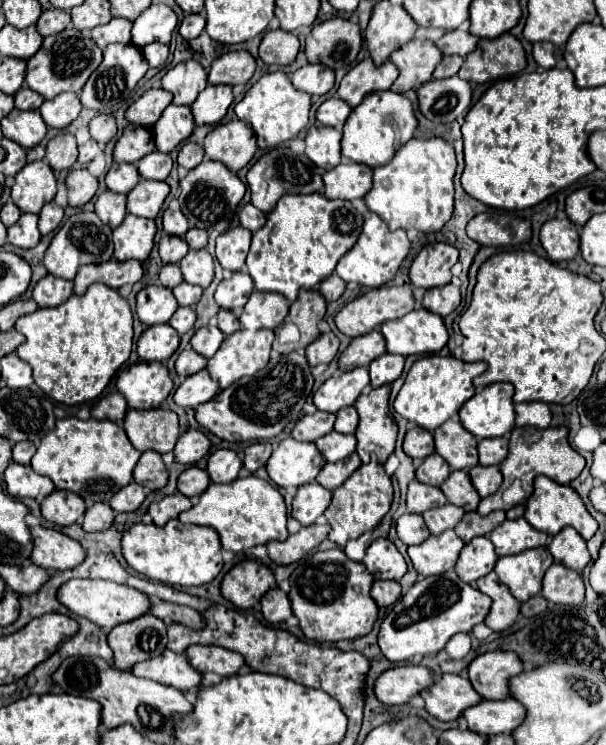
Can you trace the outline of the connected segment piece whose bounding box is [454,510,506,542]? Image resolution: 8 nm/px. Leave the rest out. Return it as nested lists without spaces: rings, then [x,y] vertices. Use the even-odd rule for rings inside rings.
[[[502,510],[490,512],[488,516],[480,516],[478,512],[466,512],[460,524],[454,528],[454,532],[464,540],[470,542],[476,536],[486,536],[490,534],[498,524],[506,520],[506,514]]]

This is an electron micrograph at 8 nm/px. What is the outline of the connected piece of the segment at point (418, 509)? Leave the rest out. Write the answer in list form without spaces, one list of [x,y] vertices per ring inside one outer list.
[[[412,480],[408,484],[408,498],[406,498],[408,512],[422,514],[430,508],[438,508],[438,506],[444,506],[444,504],[446,504],[446,496],[440,488],[422,484],[418,480]]]

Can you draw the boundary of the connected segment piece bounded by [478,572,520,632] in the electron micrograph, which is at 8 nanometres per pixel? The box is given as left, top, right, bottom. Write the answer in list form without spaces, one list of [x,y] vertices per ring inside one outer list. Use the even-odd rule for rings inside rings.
[[[494,572],[478,580],[478,590],[492,598],[492,608],[484,624],[494,632],[508,630],[516,622],[516,616],[520,612],[520,602],[510,594],[508,586],[504,586]]]

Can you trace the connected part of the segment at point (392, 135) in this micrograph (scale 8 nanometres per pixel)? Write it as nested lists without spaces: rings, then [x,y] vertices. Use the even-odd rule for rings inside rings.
[[[392,90],[384,92],[372,92],[368,94],[360,106],[352,110],[344,124],[344,136],[342,136],[342,156],[352,162],[366,164],[370,168],[388,164],[396,150],[404,146],[410,138],[414,138],[418,122],[414,118],[414,110],[408,98],[402,94],[396,94]]]

